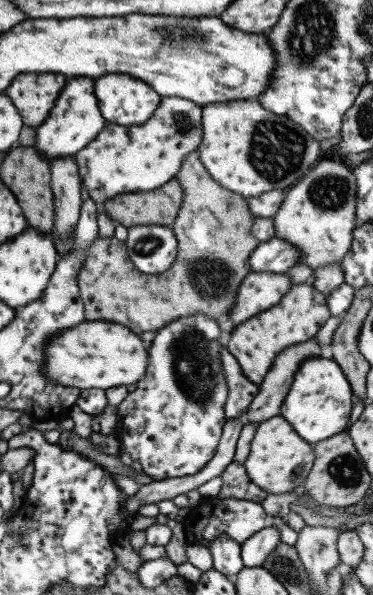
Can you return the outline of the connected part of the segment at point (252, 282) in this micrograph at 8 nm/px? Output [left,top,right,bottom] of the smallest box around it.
[226,271,291,324]

